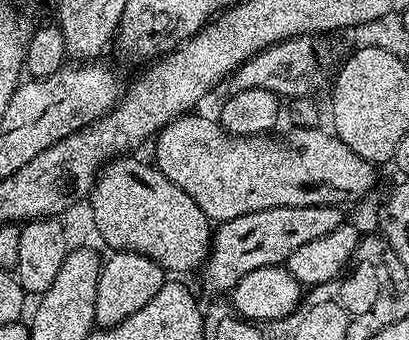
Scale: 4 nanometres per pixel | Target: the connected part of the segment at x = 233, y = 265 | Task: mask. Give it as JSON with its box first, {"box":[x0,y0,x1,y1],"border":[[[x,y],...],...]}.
{"box":[202,206,342,294],"border":[[[275,206],[274,208],[266,208],[262,212],[250,212],[249,214],[243,214],[238,216],[234,220],[226,220],[219,223],[215,227],[212,244],[208,252],[207,258],[204,259],[202,267],[202,275],[204,274],[204,286],[212,294],[220,294],[223,292],[230,292],[238,284],[238,280],[242,280],[242,276],[246,272],[254,272],[254,268],[266,268],[267,266],[279,266],[287,263],[290,256],[294,256],[294,252],[298,252],[298,248],[302,248],[302,244],[310,244],[310,240],[318,240],[318,236],[326,236],[330,232],[334,232],[334,228],[338,228],[342,224],[342,218],[340,218],[341,207],[335,206]]]}

